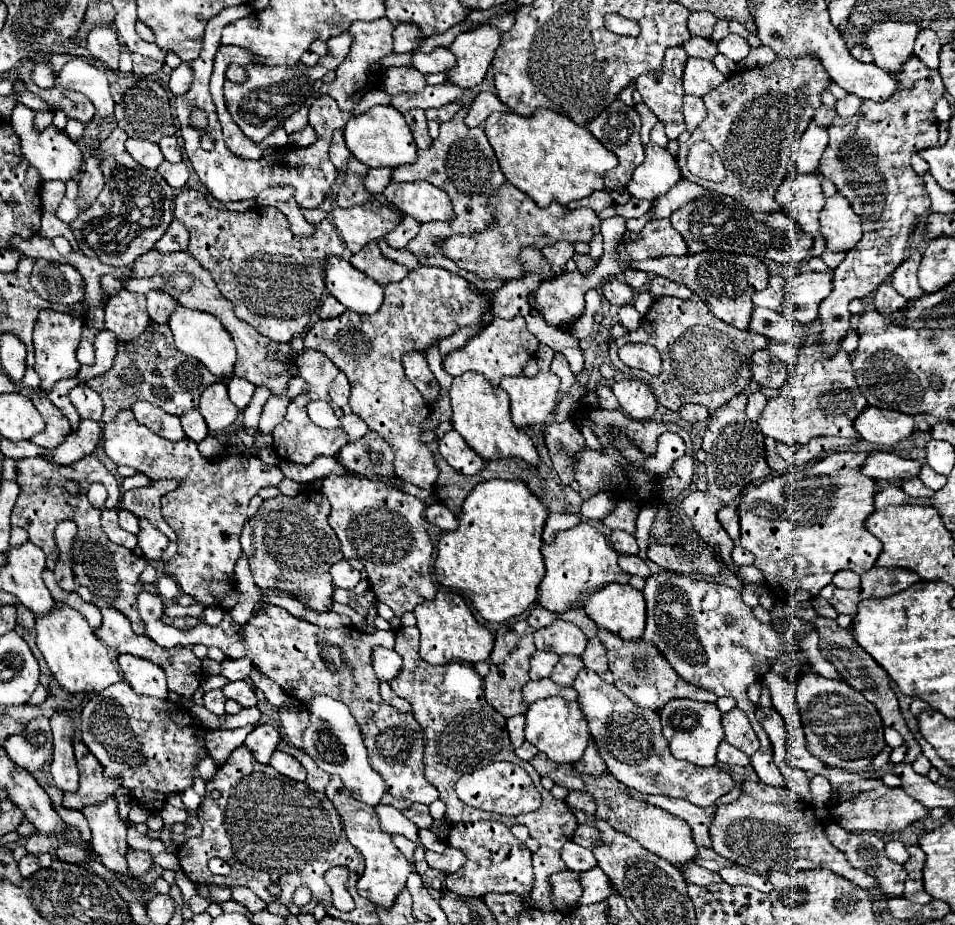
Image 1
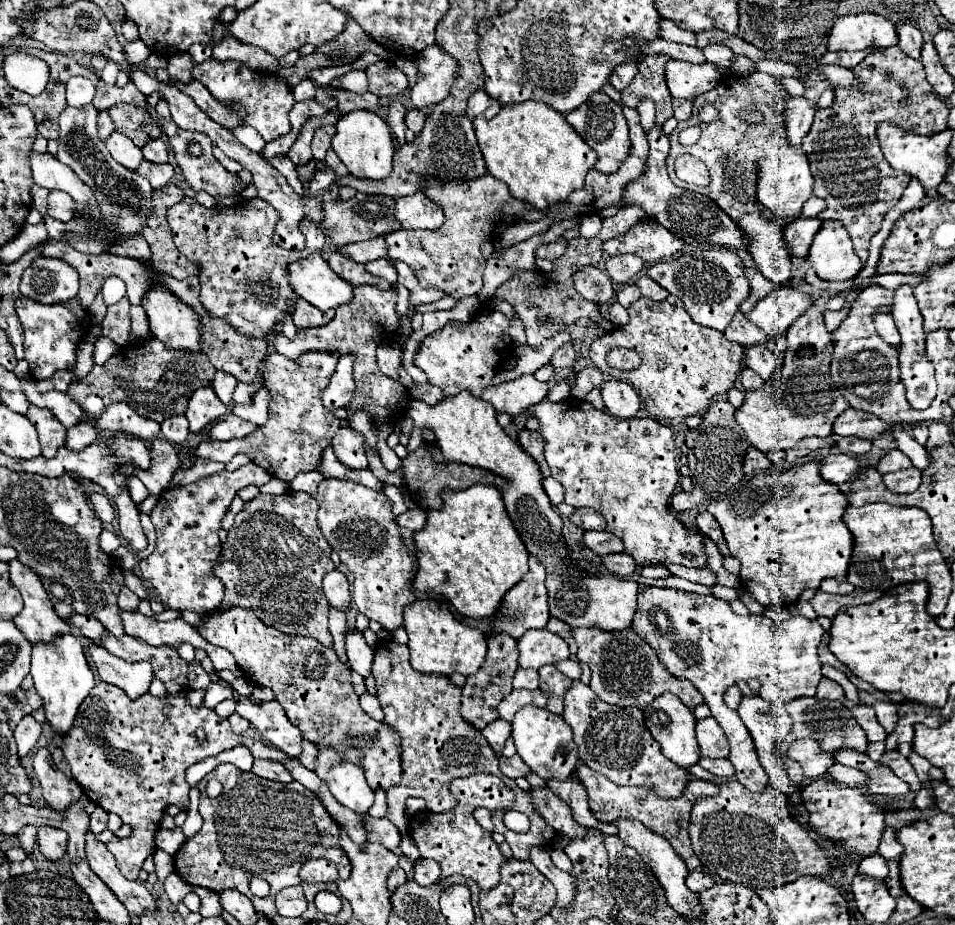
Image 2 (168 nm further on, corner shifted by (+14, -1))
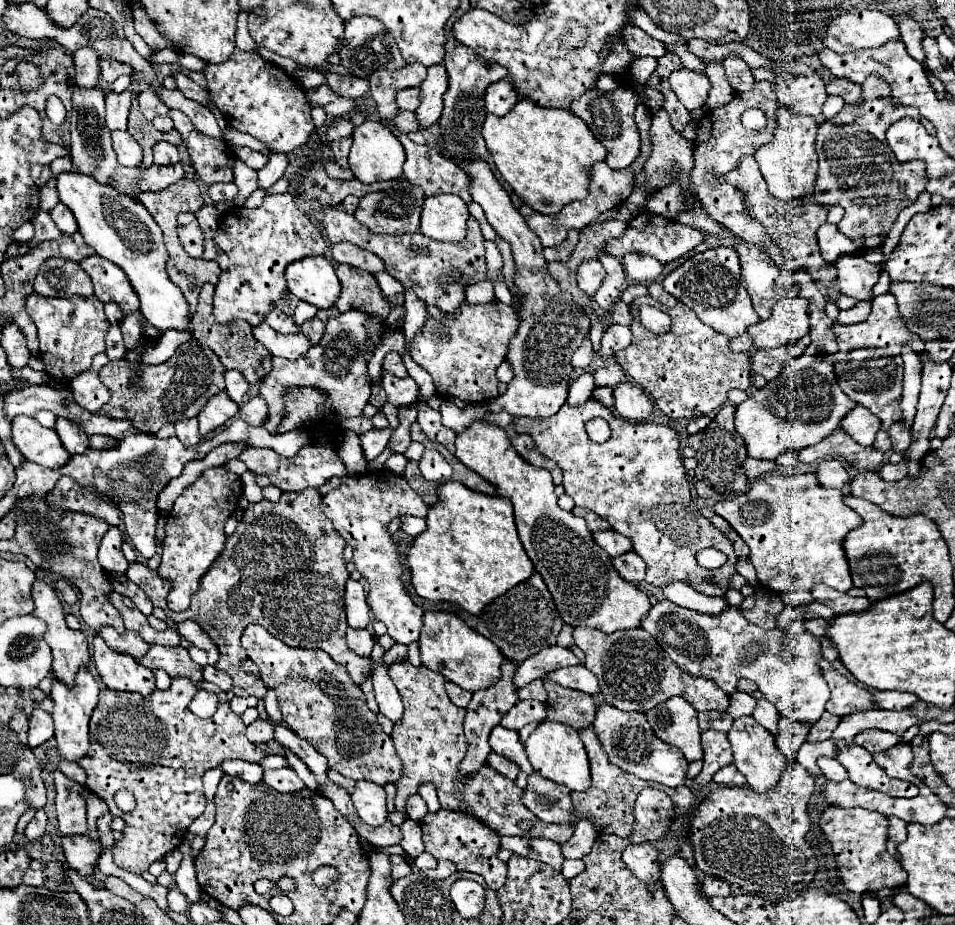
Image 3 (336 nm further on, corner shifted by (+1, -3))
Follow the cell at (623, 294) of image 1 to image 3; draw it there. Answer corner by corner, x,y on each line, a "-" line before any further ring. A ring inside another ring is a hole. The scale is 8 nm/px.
590,259
590,261
584,261
582,267
578,267
578,287
588,295
588,297
594,297
594,293
598,291
598,287
602,285
604,281
604,267
598,259

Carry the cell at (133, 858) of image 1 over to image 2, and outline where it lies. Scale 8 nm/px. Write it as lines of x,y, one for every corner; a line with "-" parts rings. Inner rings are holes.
101,681
81,703
69,735
63,737
61,749
85,795
133,827
129,839
113,839
107,843
107,849
115,855
119,871
135,881
143,861
155,851
153,835
161,825
167,805
175,803
181,809
189,805
191,787
185,781
185,769
239,743
247,745
255,759
273,759
279,763
291,759
259,739
233,733
227,719
205,705
191,707
183,693
165,699
145,693
133,701
119,687
-
201,733
205,733
203,739
199,739

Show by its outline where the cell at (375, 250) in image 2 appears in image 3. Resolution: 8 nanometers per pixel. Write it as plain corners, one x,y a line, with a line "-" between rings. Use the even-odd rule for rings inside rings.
336,243
330,247
330,253
336,263
346,263
350,267
368,271
372,275
384,271
384,261
380,261
380,257
376,257
374,253
362,249
354,243

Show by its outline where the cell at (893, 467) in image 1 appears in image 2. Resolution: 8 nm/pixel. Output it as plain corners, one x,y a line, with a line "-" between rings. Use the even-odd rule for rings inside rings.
827,455
823,459
823,467
821,467
821,475
825,481
831,481
835,485
853,481
861,471
861,463
859,459
855,459
853,455

